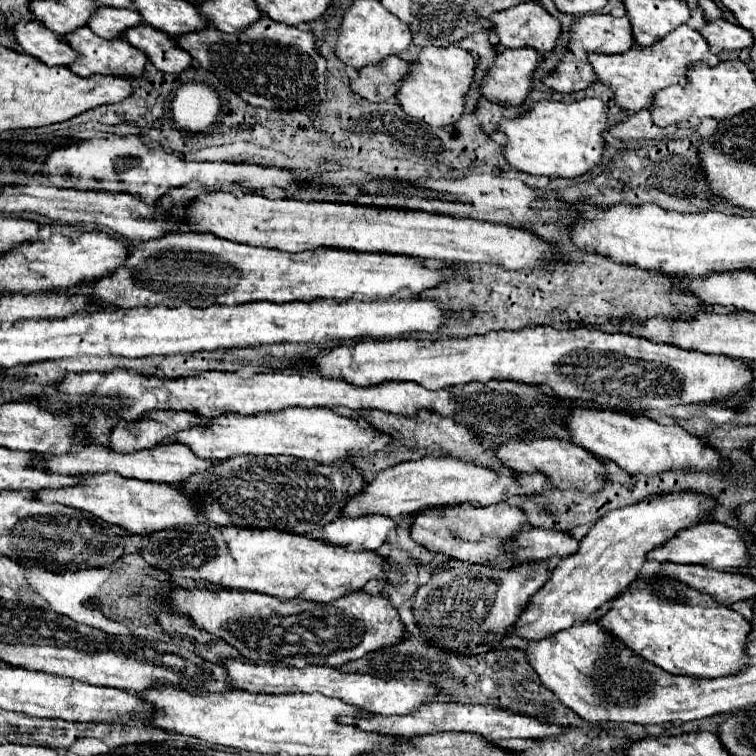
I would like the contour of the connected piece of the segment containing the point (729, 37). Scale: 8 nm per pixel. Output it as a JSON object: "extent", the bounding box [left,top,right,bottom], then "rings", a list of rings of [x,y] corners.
{"extent":[701,19,753,49],"rings":[[[725,19],[707,21],[707,25],[701,29],[701,35],[707,39],[707,43],[715,49],[749,49],[753,45],[753,37],[747,29],[741,25],[729,23]]]}

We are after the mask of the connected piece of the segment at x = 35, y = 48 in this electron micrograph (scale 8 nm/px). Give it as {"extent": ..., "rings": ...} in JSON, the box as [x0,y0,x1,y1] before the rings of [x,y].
{"extent":[15,21,79,65],"rings":[[[31,21],[31,23],[19,23],[15,25],[15,37],[19,47],[37,57],[39,61],[47,63],[47,65],[71,65],[75,59],[79,59],[79,53],[75,49],[71,49],[71,45],[67,45],[67,41],[61,39],[61,35],[57,35],[55,31],[47,29],[43,23],[39,21]]]}

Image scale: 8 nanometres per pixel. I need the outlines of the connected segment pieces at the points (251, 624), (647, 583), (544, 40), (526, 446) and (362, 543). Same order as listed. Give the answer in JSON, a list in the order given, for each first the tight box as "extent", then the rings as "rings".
[{"extent":[171,587,405,667],"rings":[[[177,587],[171,595],[173,607],[179,613],[185,613],[191,617],[191,621],[221,639],[225,639],[229,645],[233,645],[243,657],[255,663],[269,663],[269,665],[291,665],[291,667],[305,667],[305,665],[331,665],[341,667],[347,661],[355,661],[363,657],[369,651],[381,649],[383,645],[391,645],[399,641],[405,635],[405,629],[401,625],[401,619],[397,611],[383,599],[373,597],[363,591],[351,593],[351,597],[343,597],[329,603],[315,603],[307,599],[279,599],[269,597],[265,593],[253,593],[253,591],[209,591],[209,589],[193,589],[185,591]]]},{"extent":[599,573,751,677],"rings":[[[663,573],[651,575],[645,581],[637,579],[633,585],[629,585],[625,593],[613,599],[609,611],[599,619],[599,623],[609,633],[615,633],[615,637],[619,637],[629,649],[635,649],[635,653],[639,653],[643,659],[675,675],[727,677],[743,671],[749,661],[747,643],[749,643],[751,623],[741,613],[713,601],[705,593],[699,593],[687,585],[679,585],[679,581],[669,579]]]},{"extent":[491,1,561,53],"rings":[[[537,1],[519,3],[493,13],[491,21],[495,23],[501,45],[511,49],[533,47],[539,53],[549,53],[555,49],[561,35],[561,23]]]},{"extent":[497,439,605,495],"rings":[[[535,439],[535,441],[511,441],[497,447],[497,457],[507,463],[517,473],[541,473],[549,479],[555,489],[575,489],[585,495],[595,495],[605,487],[605,463],[593,455],[591,451],[583,449],[581,445],[573,445],[569,441],[559,439]]]},{"extent":[323,515,397,549],"rings":[[[367,515],[355,519],[337,519],[323,527],[323,541],[347,545],[347,549],[379,549],[397,523],[385,515]]]}]

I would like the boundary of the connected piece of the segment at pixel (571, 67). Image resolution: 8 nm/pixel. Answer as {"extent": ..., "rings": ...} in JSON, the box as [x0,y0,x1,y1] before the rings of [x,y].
{"extent":[543,15,633,93],"rings":[[[581,15],[577,17],[577,21],[571,27],[571,43],[567,45],[567,53],[563,57],[563,61],[559,63],[559,67],[555,69],[553,75],[545,77],[543,83],[549,85],[553,91],[557,93],[571,93],[571,91],[581,91],[587,89],[589,85],[593,85],[595,81],[599,81],[599,77],[595,75],[595,69],[591,67],[587,55],[589,53],[625,53],[633,47],[633,31],[631,31],[631,23],[627,17],[613,17],[613,15]]]}

